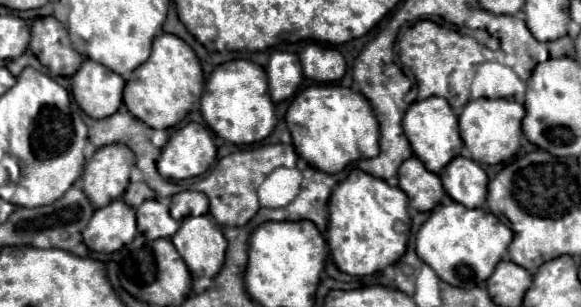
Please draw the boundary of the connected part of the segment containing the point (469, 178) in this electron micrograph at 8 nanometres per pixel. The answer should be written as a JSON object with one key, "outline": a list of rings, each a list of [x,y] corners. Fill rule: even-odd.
{"outline":[[[456,157],[452,159],[444,171],[440,173],[442,185],[446,193],[466,205],[466,207],[482,207],[486,201],[486,185],[488,185],[488,175],[484,169],[466,157]]]}

